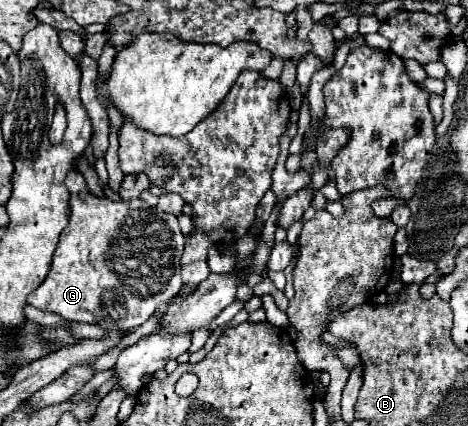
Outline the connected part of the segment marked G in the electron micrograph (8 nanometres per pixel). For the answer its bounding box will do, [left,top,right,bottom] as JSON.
[28,170,184,330]

